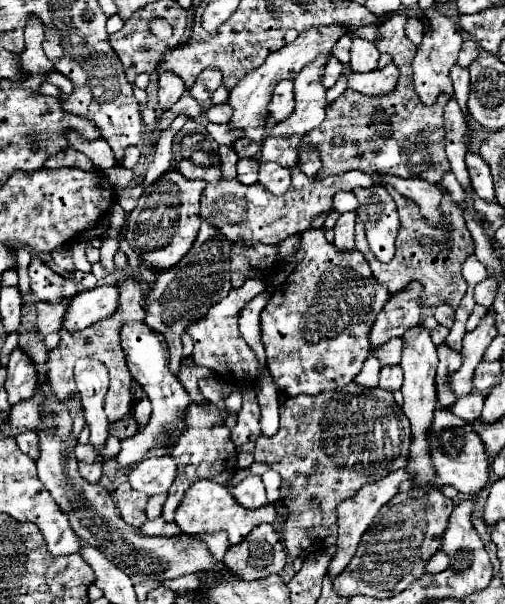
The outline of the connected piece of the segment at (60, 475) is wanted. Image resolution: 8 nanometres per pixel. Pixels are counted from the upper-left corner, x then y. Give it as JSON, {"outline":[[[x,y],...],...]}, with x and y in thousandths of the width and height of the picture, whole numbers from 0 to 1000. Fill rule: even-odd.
{"outline":[[[101,657],[85,671],[85,677],[89,677],[89,700],[73,714],[77,733],[81,733],[81,753],[73,760],[73,786],[85,796],[85,803],[101,813],[117,839],[133,846],[145,879],[164,896],[196,909],[220,932],[228,932],[240,945],[248,945],[263,959],[263,965],[279,965],[291,959],[323,962],[323,959],[347,959],[370,949],[442,942],[442,932],[430,932],[418,922],[402,896],[390,896],[374,886],[354,886],[339,892],[291,889],[279,882],[279,876],[259,873],[255,866],[244,866],[244,856],[236,853],[220,816],[200,803],[172,800],[152,780],[152,760],[145,753],[145,740],[152,737],[152,727],[141,720],[141,690],[133,684],[133,674]]]}

